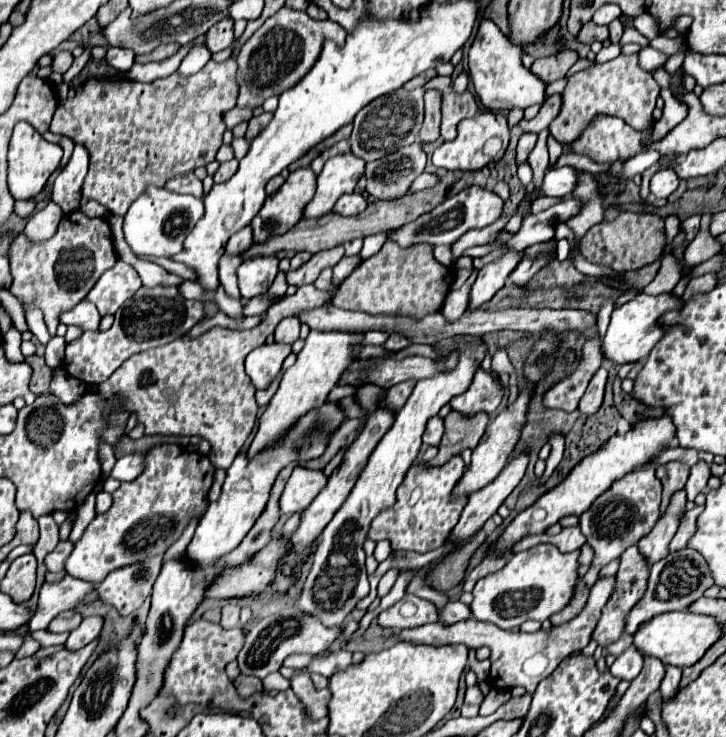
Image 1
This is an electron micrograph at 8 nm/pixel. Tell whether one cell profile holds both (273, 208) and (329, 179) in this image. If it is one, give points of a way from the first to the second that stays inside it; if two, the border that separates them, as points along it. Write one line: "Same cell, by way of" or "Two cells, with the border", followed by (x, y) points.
Two cells, with the border (302, 219), (304, 208), (308, 205), (308, 202), (310, 202), (310, 200), (314, 197), (317, 186), (317, 177)

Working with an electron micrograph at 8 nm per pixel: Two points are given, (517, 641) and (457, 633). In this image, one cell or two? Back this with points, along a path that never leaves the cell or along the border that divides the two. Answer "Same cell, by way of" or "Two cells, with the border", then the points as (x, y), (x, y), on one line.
Same cell, by way of (487, 638)

